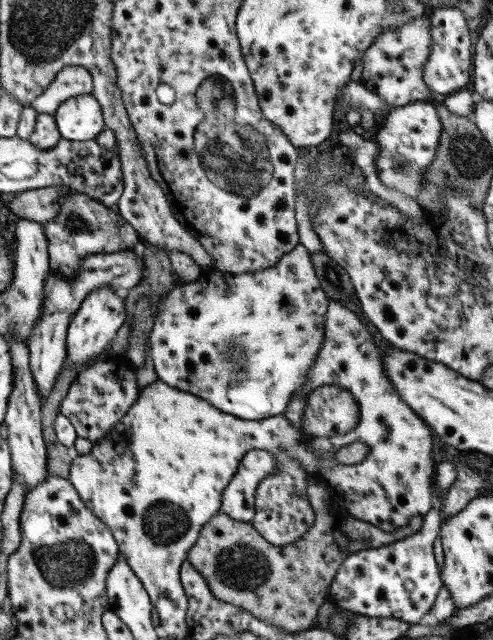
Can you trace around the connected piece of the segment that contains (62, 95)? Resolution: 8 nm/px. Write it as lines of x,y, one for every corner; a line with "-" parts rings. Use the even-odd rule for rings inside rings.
66,66
54,75
46,90
36,97
28,107
38,114
53,114
68,99
82,95
92,96
90,73
81,66

